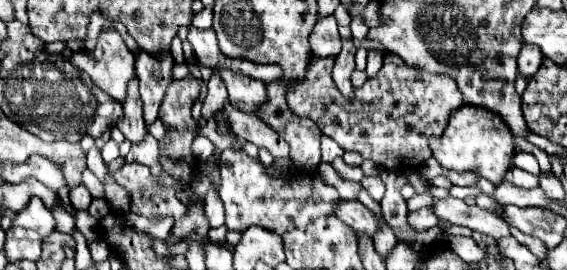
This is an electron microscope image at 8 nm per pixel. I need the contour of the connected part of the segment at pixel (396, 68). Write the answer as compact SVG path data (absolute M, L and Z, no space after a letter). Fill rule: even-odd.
M386 54L384 66L380 68L380 72L374 78L368 78L364 82L364 86L356 90L356 100L348 102L344 96L340 96L338 88L332 82L330 72L332 72L334 61L334 56L312 58L306 68L306 78L286 84L286 102L296 116L310 118L320 128L322 134L336 140L344 150L358 150L364 154L364 158L370 158L372 162L386 166L386 168L396 168L396 166L412 168L412 166L420 166L428 158L432 158L430 140L442 136L450 114L464 104L462 94L450 76L428 74L428 72L408 68L398 56Z

